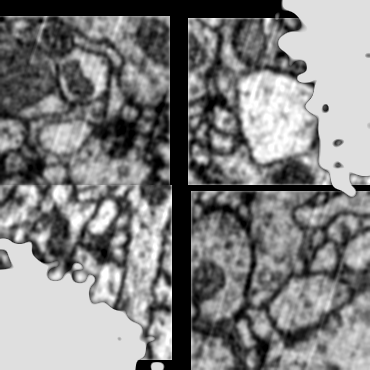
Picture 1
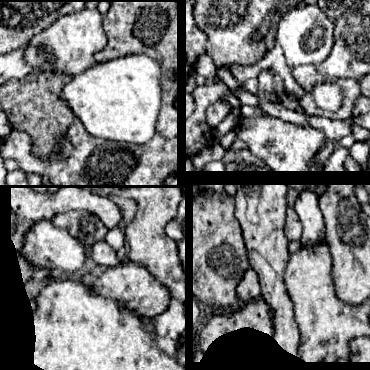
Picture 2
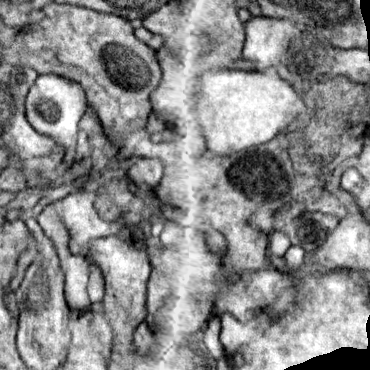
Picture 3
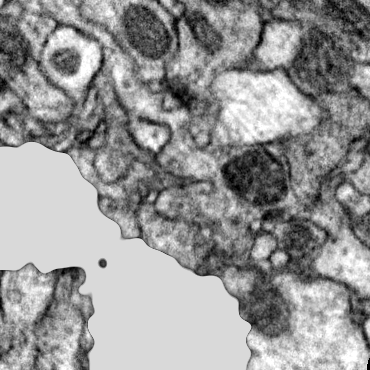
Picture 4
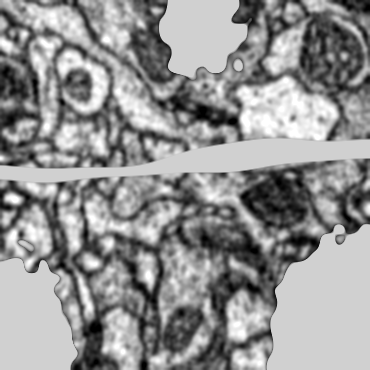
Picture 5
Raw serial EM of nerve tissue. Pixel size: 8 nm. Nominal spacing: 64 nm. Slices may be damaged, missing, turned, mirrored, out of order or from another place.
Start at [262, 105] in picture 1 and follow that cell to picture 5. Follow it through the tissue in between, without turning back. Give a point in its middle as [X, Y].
[277, 112]

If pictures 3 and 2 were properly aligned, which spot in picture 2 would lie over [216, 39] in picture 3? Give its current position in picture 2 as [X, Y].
[131, 26]

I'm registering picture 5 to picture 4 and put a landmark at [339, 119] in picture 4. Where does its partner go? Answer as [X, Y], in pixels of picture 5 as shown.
[353, 117]

